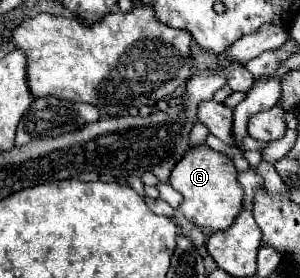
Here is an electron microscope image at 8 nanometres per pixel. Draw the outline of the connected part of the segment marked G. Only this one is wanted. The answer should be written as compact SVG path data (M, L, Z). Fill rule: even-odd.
M196 146L184 154L184 158L174 166L170 174L170 184L184 196L180 210L186 220L194 222L200 228L208 228L210 232L224 232L232 226L236 216L242 210L244 190L236 180L238 172L230 158L224 154L210 150L208 146Z

